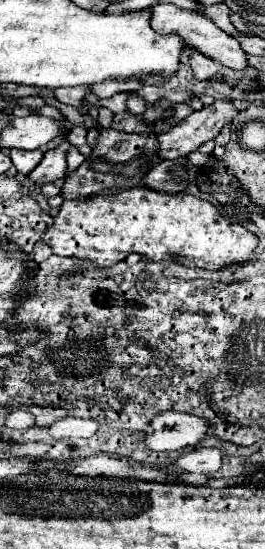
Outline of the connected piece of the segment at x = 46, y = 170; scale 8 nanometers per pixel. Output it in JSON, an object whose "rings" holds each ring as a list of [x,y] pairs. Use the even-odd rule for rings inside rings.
{"rings":[[[64,141],[60,147],[46,151],[42,163],[28,175],[28,179],[36,185],[44,183],[60,183],[66,177],[66,151],[70,143]]]}

